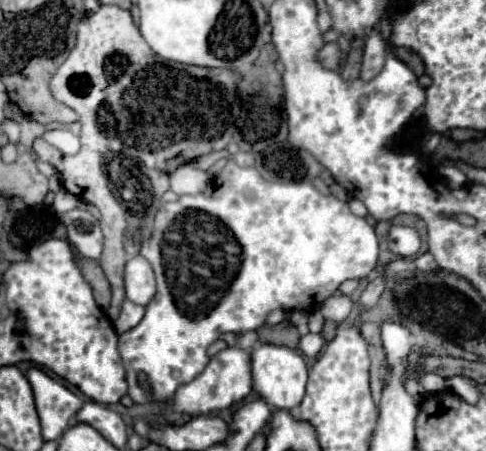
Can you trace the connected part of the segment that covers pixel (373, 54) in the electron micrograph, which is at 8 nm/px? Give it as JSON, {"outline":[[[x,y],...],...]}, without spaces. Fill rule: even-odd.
{"outline":[[[373,27],[365,41],[365,55],[361,61],[361,79],[373,79],[381,73],[385,63],[385,41],[377,27]]]}

